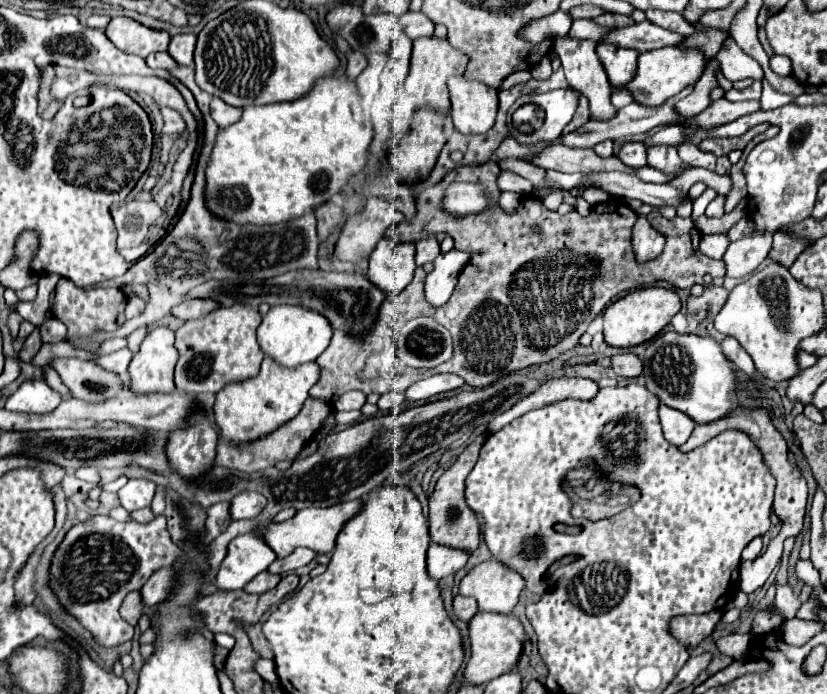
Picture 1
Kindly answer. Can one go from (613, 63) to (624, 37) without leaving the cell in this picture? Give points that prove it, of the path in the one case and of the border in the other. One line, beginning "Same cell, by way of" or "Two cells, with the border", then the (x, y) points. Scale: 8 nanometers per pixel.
Two cells, with the border (598, 42), (613, 44), (620, 48), (629, 48), (639, 53)

